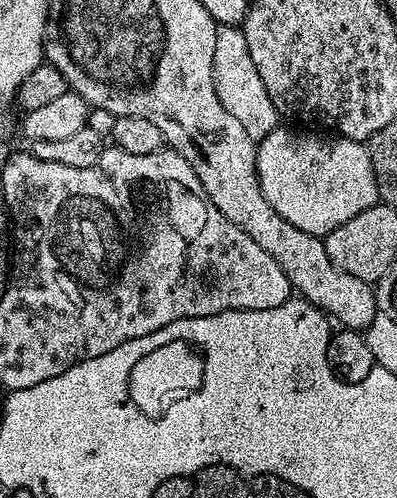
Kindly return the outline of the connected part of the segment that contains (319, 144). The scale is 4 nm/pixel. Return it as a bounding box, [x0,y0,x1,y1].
[256,127,379,238]

